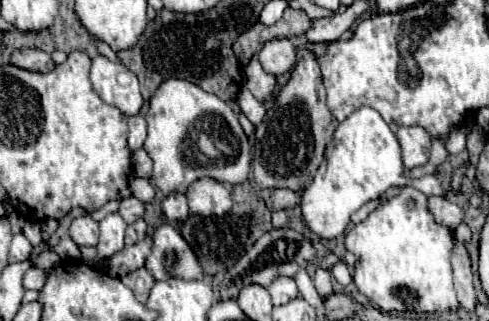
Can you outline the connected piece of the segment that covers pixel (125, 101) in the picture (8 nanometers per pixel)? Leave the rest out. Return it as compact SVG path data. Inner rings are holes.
M103 55L95 57L91 67L91 83L101 99L117 107L121 113L137 115L141 111L143 97L139 91L139 81L125 65L113 63Z

